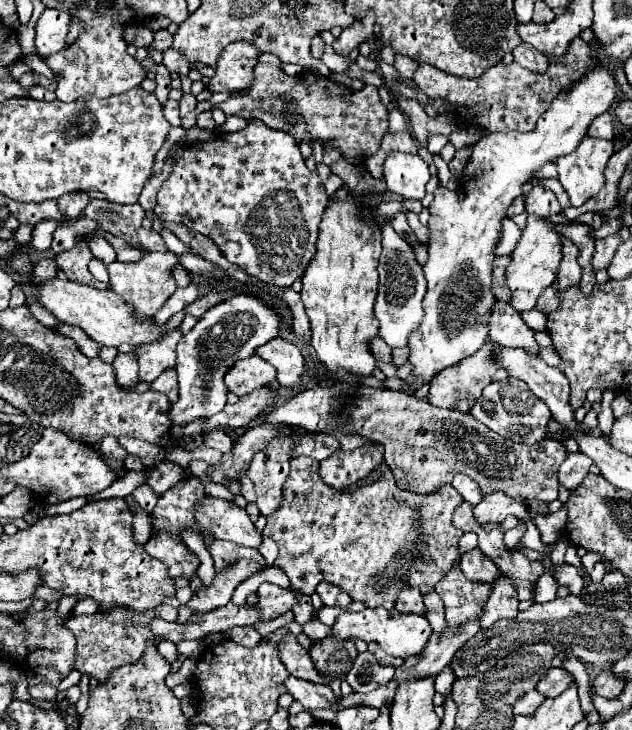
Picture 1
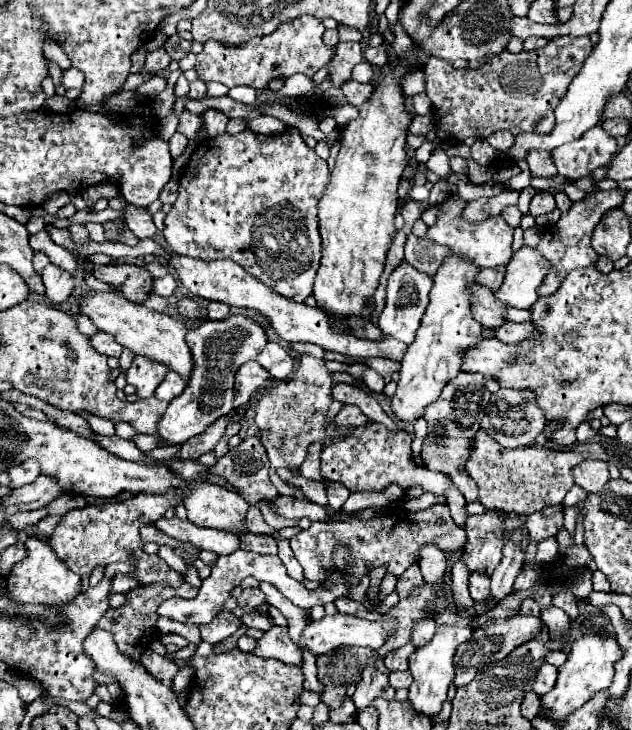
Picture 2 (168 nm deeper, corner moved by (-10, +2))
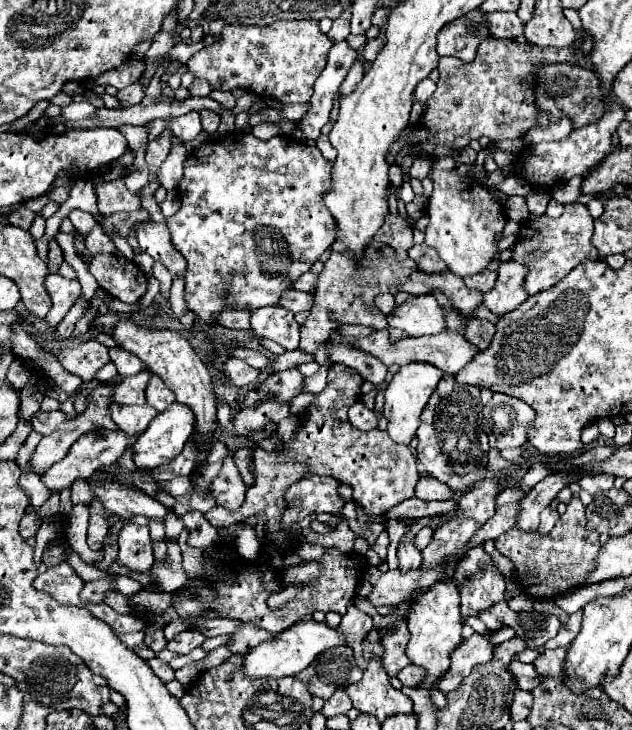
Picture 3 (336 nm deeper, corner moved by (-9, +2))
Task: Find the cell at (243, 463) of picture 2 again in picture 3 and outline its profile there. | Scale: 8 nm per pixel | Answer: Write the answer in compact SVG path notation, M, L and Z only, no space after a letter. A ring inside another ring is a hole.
M243 448L243 450L237 450L235 456L233 456L233 460L235 460L235 464L237 464L237 468L239 468L239 472L241 472L241 476L243 476L243 480L245 480L247 486L253 484L253 476L249 472L249 462L251 462L251 454L249 452L251 450L253 448Z

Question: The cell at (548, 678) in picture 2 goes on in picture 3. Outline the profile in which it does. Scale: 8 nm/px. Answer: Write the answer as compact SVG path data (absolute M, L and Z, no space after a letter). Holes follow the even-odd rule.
M511 662L511 674L515 674L517 688L521 688L521 690L533 690L535 686L539 686L539 678L537 678L533 664Z

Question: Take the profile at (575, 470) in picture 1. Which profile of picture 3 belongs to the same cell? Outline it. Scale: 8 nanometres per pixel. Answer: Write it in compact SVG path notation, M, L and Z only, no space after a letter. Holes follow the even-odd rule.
M597 474L597 476L583 476L577 484L587 490L591 496L599 494L599 492L605 492L605 490L611 490L613 488L613 480L615 476L613 474Z

